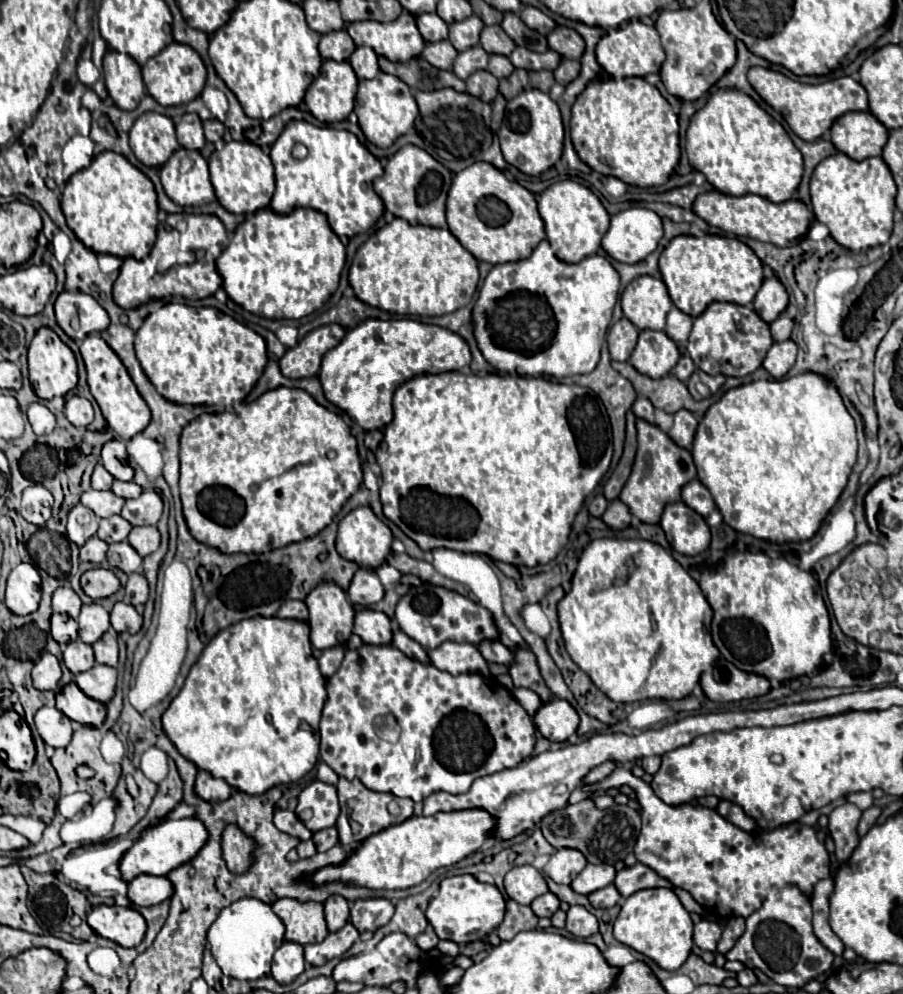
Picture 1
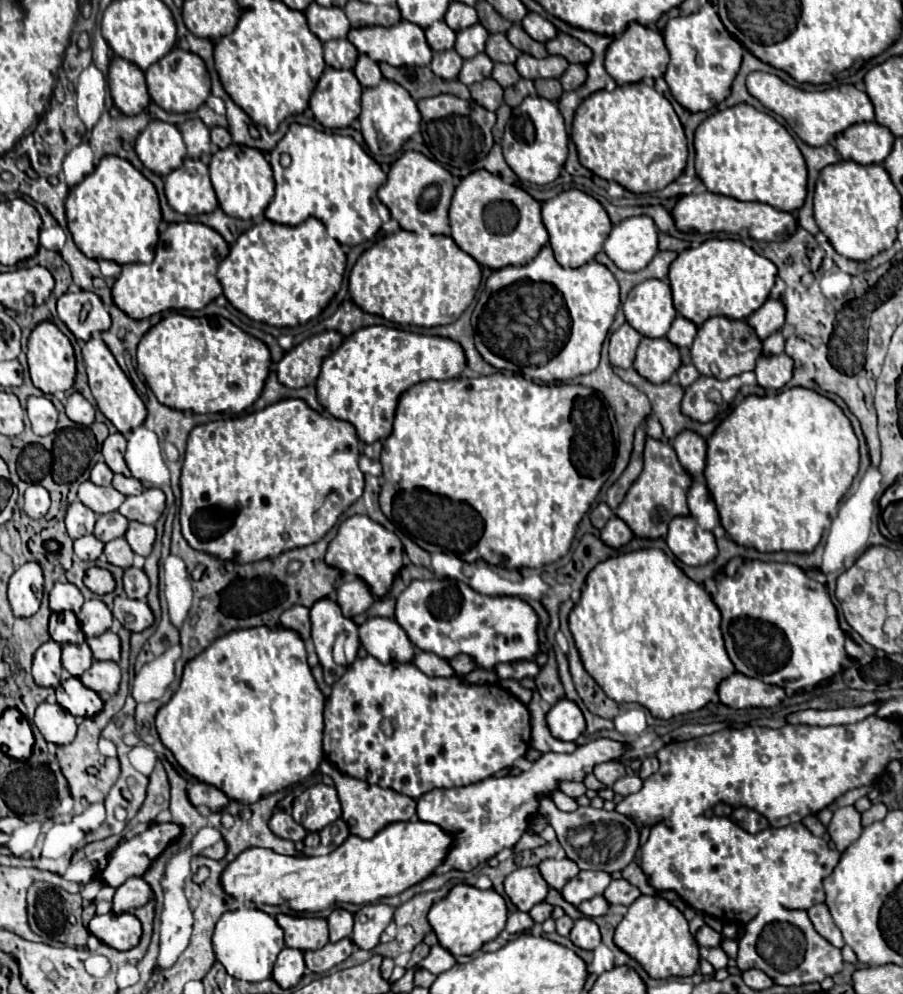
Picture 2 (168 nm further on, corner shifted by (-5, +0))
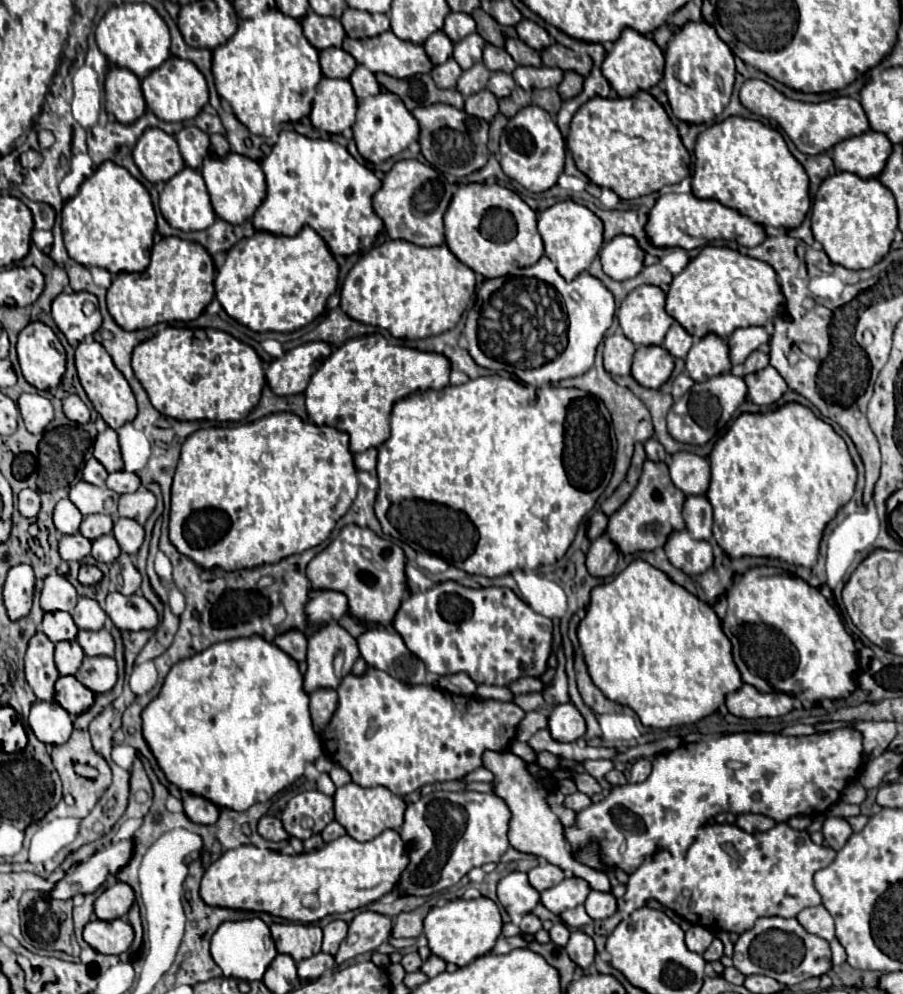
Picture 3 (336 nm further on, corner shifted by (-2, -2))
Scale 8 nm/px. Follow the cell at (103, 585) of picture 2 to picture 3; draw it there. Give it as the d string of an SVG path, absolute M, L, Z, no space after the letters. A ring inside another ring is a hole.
M82 564L80 566L80 574L78 574L78 580L86 586L92 586L92 584L98 584L102 580L102 572L96 568L96 566L86 566Z

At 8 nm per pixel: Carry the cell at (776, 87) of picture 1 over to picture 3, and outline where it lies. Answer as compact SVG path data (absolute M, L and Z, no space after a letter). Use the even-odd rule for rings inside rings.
M748 80L744 82L740 90L740 102L750 112L764 116L768 120L774 120L786 132L786 136L794 142L794 146L798 150L804 150L804 154L822 154L830 150L832 146L836 146L836 142L842 142L844 138L860 136L870 130L868 118L860 102L848 96L840 96L840 98L834 98L830 102L820 102L820 104L806 104L806 102L786 98L764 80Z

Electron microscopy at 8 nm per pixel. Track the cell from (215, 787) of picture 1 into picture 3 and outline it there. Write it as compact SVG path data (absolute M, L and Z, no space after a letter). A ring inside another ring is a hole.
M184 792L182 794L182 802L184 802L184 814L192 822L208 826L208 824L214 824L218 820L218 808L210 800Z

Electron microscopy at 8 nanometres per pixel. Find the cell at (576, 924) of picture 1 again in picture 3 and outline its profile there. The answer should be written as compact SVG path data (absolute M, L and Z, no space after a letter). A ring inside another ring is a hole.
M574 930L570 934L566 952L572 958L572 962L576 962L576 966L580 966L582 970L588 970L590 964L594 962L594 942L590 936L586 936L580 930Z

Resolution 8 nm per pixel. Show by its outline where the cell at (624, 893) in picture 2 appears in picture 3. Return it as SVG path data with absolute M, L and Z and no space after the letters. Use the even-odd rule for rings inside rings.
M592 890L584 902L584 908L592 920L606 920L616 912L616 898L610 892Z

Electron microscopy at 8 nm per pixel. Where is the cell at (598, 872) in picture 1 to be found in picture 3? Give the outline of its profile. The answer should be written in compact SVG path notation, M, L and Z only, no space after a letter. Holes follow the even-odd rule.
M570 876L570 878L564 878L560 884L556 884L556 886L548 888L548 890L544 890L540 902L542 902L550 912L560 914L560 912L564 912L564 910L568 910L568 908L580 906L580 904L586 900L588 892L590 892L590 886L588 886L584 880Z

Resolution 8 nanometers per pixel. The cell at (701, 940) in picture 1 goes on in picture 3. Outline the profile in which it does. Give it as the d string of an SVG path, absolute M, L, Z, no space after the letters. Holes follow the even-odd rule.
M690 926L686 930L686 946L688 946L688 950L692 950L696 954L704 954L712 940L714 940L714 934L710 930L706 930L704 926Z

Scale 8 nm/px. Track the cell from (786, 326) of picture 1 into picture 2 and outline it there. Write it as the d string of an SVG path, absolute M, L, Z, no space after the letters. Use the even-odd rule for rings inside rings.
M781 330L773 332L767 340L763 340L763 354L781 354L785 350L785 338Z

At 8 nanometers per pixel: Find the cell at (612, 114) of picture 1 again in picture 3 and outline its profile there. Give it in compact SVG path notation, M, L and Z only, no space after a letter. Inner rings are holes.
M650 92L632 98L592 98L572 118L566 147L574 164L590 182L614 190L622 200L634 200L664 186L682 182L690 174L690 154L662 104Z

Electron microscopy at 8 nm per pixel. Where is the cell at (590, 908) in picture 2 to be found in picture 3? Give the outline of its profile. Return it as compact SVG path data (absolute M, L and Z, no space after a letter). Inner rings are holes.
M576 906L576 908L572 908L572 910L564 910L564 912L560 914L560 918L562 918L562 922L564 922L566 926L570 926L570 928L582 928L584 924L590 924L590 922L592 922L590 916L586 914L584 906Z

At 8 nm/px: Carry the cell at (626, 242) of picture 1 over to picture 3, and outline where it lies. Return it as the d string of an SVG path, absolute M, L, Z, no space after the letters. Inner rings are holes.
M616 236L612 242L608 242L602 252L602 270L612 280L628 280L634 278L642 270L644 252L638 248L636 240L630 236Z

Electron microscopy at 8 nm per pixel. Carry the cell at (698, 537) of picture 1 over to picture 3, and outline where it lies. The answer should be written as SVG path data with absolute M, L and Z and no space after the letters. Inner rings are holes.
M678 530L668 536L664 546L668 560L686 574L704 574L712 566L712 546L694 540L688 530Z

